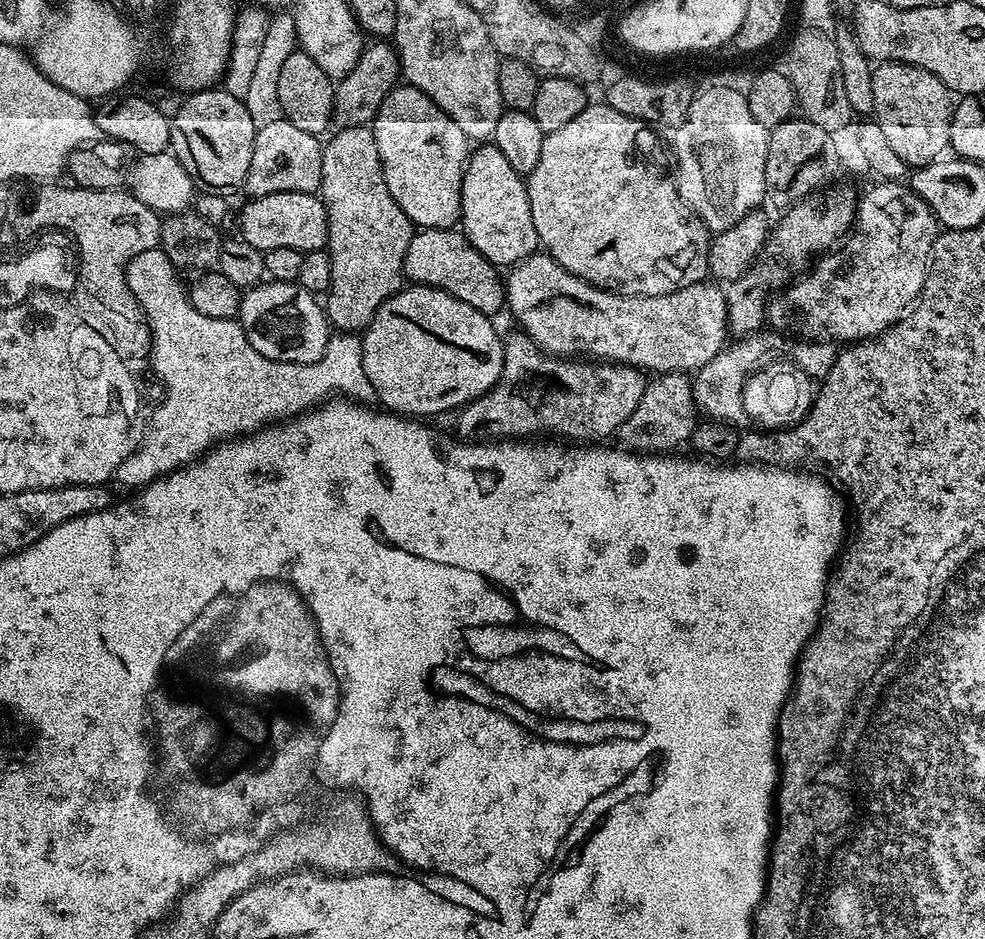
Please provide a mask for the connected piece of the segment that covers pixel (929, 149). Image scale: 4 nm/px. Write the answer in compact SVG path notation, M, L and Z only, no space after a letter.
M884 62L872 72L874 119L890 146L913 169L924 168L941 159L949 147L954 100L938 77L912 64Z

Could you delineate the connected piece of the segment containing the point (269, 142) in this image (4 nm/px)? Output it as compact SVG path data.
M279 119L256 129L254 154L250 154L250 170L242 185L249 197L283 192L316 192L322 182L324 149L317 137L298 130L289 120Z

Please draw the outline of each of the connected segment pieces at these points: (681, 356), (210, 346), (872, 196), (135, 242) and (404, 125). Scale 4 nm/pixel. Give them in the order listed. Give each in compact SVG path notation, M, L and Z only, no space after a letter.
M533 254L527 260L520 261L509 272L512 273L506 276L507 311L512 311L512 316L521 324L517 325L522 329L524 335L529 336L539 348L553 358L591 358L596 362L608 361L618 364L629 364L631 368L639 368L648 374L663 374L666 372L692 374L695 373L697 368L706 366L706 362L710 362L710 358L714 358L714 354L718 354L720 349L725 347L726 341L730 336L728 330L728 307L724 297L725 289L712 282L692 284L689 288L674 290L670 294L662 294L661 296L621 296L614 292L605 292L603 288L595 288L594 285L588 284L582 278L570 274L558 261L552 259L547 254Z
M153 250L149 256L139 256L136 259L131 277L132 287L135 288L135 294L142 302L143 309L148 309L150 318L154 320L156 365L159 365L160 372L167 376L168 384L171 384L171 395L166 406L151 413L150 427L146 432L146 447L143 449L144 456L135 457L136 468L119 468L115 474L117 481L129 484L132 490L139 490L159 476L166 476L169 472L200 459L219 441L231 440L273 422L299 416L300 413L315 409L335 396L354 400L365 406L376 400L374 386L370 386L366 370L362 370L362 339L359 335L342 331L329 335L322 358L318 358L318 362L313 364L287 364L281 360L271 360L258 354L258 350L250 346L246 334L235 319L215 320L200 314L191 304L185 285L180 285L176 276L179 276L178 270L162 250Z
M899 180L876 182L865 196L859 197L854 231L838 250L821 255L799 279L773 295L776 296L773 300L771 297L767 301L767 323L781 334L797 332L800 335L797 337L808 342L841 340L841 345L848 346L879 337L913 307L914 301L923 292L937 235L936 215L911 186Z
M65 186L60 198L62 214L74 214L78 206L78 236L84 244L82 276L88 280L92 290L110 286L114 292L120 290L124 262L132 252L153 250L160 243L161 217L150 206L138 202L128 190L94 190Z
M397 86L382 102L370 127L374 142L378 142L386 186L394 202L398 202L398 206L402 206L405 214L412 219L413 225L417 229L453 227L459 221L460 205L464 202L464 171L470 155L469 138L462 134L458 122L450 119L429 96L422 94L422 90Z

